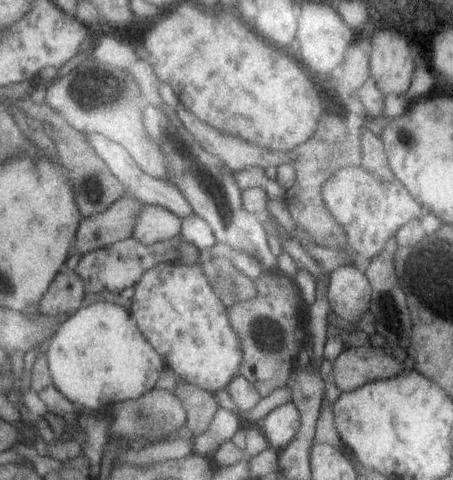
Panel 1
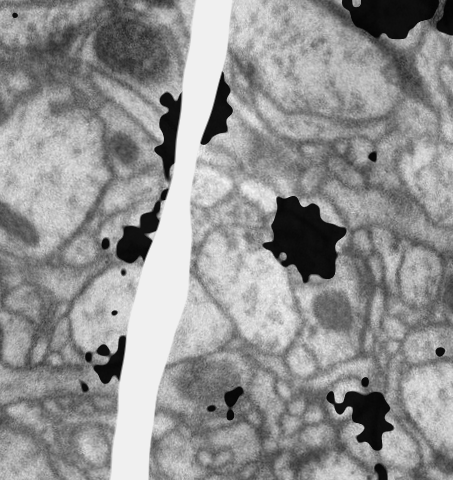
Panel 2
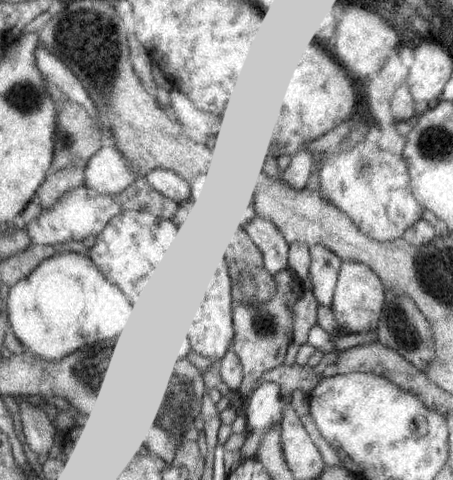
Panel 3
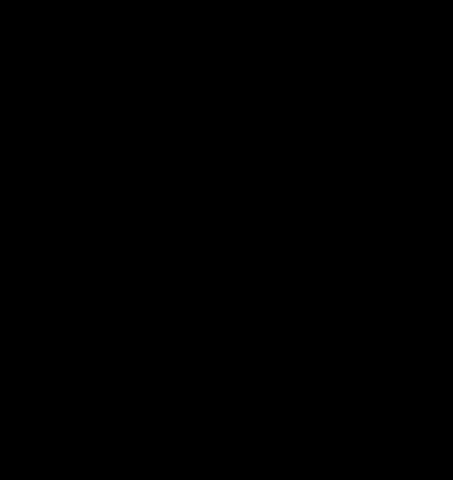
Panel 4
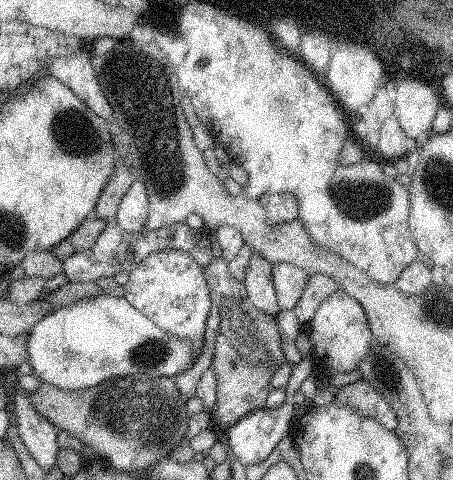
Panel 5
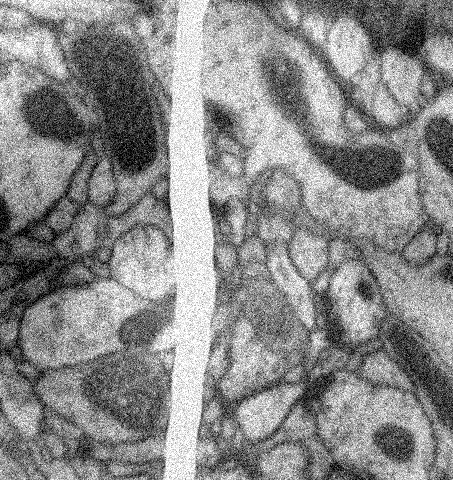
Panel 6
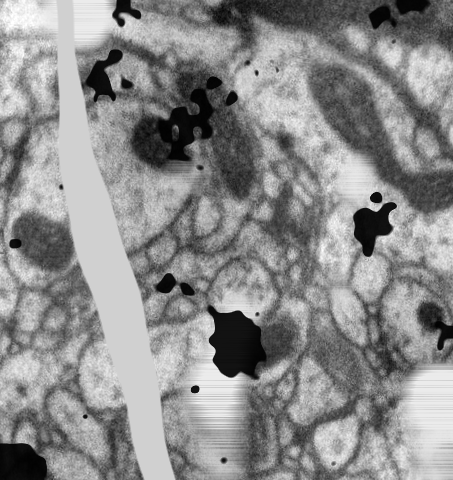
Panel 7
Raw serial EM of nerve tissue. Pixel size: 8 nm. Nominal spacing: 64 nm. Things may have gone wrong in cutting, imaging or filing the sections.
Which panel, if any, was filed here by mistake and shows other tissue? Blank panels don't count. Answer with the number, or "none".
none

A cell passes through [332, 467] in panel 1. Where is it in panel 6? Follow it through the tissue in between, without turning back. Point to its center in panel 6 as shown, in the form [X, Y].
[287, 466]

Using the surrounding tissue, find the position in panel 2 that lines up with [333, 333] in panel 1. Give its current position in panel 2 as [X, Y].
[403, 307]

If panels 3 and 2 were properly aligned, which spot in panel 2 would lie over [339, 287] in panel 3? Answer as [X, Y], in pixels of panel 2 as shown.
[400, 273]

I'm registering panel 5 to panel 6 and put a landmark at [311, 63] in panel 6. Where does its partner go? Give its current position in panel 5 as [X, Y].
[307, 92]

